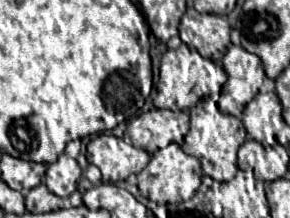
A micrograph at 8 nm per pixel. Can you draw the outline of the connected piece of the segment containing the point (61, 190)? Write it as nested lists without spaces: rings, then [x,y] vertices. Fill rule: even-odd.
[[[61,154],[57,162],[47,166],[45,184],[59,198],[69,198],[77,190],[77,182],[81,178],[81,168],[75,158]]]

